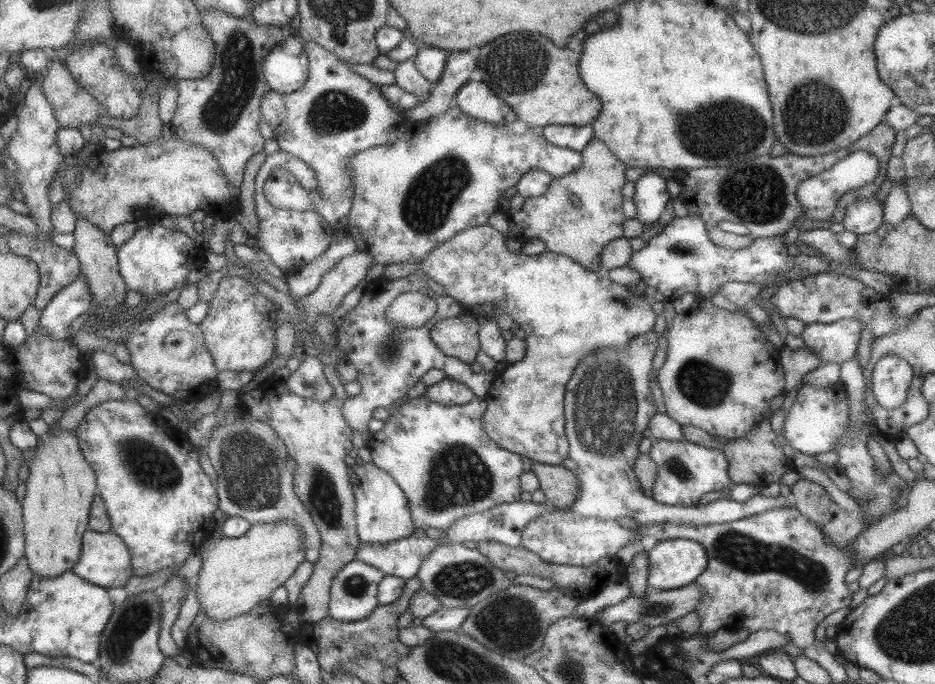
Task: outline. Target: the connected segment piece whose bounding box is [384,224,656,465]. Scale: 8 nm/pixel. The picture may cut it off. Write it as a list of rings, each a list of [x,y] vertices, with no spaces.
[[[488,224],[467,228],[431,249],[421,262],[405,261],[387,265],[384,274],[391,279],[398,279],[415,271],[423,271],[427,278],[445,289],[447,296],[463,306],[463,313],[475,318],[495,317],[495,320],[500,314],[507,314],[514,326],[524,330],[525,355],[495,376],[487,391],[486,409],[481,417],[481,424],[485,434],[499,448],[535,462],[561,465],[568,457],[563,410],[565,382],[567,378],[571,378],[579,358],[599,348],[625,348],[633,336],[653,330],[656,314],[651,309],[652,299],[629,291],[625,285],[611,282],[603,269],[587,270],[568,256],[547,250],[535,255],[527,255],[521,251],[509,252],[506,240]]]

